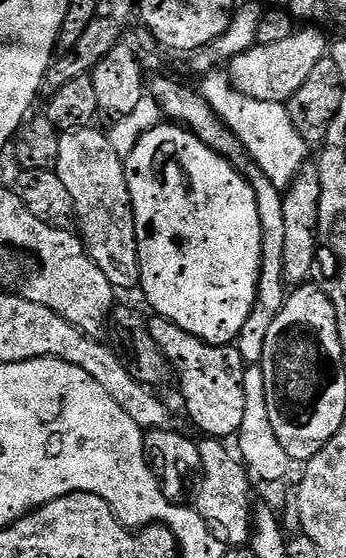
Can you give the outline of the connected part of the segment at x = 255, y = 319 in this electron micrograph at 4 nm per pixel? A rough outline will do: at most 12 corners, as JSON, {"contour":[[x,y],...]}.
{"contour":[[260,168],[247,179],[259,202],[263,250],[257,301],[235,344],[260,361],[285,304],[282,189]]}

